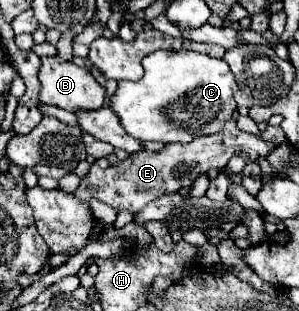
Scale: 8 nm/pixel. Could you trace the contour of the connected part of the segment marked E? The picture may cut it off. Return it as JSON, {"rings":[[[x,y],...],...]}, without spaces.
{"rings":[[[229,119],[219,133],[213,133],[207,137],[195,137],[195,141],[191,143],[169,143],[157,153],[141,151],[135,155],[129,155],[125,161],[119,161],[115,153],[111,153],[109,157],[97,159],[91,165],[91,171],[87,173],[87,177],[81,179],[79,187],[75,189],[75,197],[85,203],[89,203],[91,197],[97,197],[103,203],[115,207],[117,211],[127,209],[131,213],[139,213],[149,201],[155,201],[161,195],[187,189],[193,183],[195,175],[207,173],[211,169],[223,169],[227,161],[239,151],[249,153],[251,161],[257,161],[259,155],[265,157],[273,149],[275,147],[271,143],[259,139],[257,135],[239,131],[237,121]]]}

